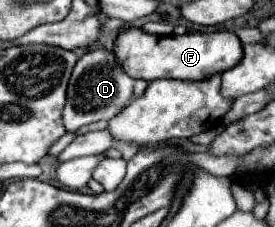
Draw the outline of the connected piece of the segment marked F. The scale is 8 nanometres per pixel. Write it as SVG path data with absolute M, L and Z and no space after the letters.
M125 28L115 38L115 60L119 66L131 76L141 78L145 82L157 78L177 78L177 80L203 80L205 76L225 72L233 68L241 60L241 40L233 30L217 30L217 32L193 32L193 34L171 34L157 36L149 34L141 28Z

